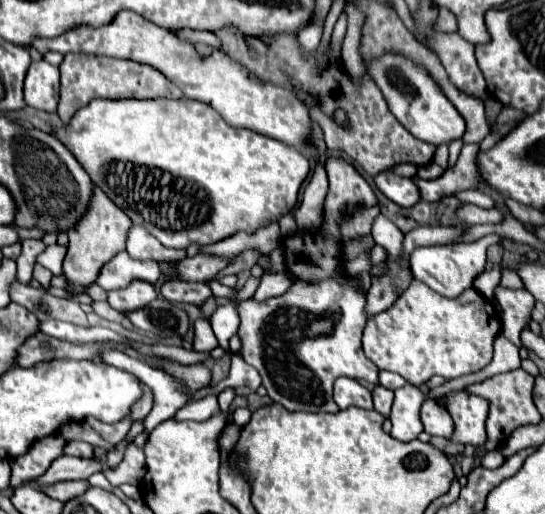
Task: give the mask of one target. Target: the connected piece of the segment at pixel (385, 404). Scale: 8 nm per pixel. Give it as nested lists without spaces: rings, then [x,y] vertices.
[[[375,386],[373,402],[375,402],[377,412],[381,412],[383,416],[389,416],[389,410],[391,410],[391,404],[393,404],[393,392],[383,388],[383,386]]]

